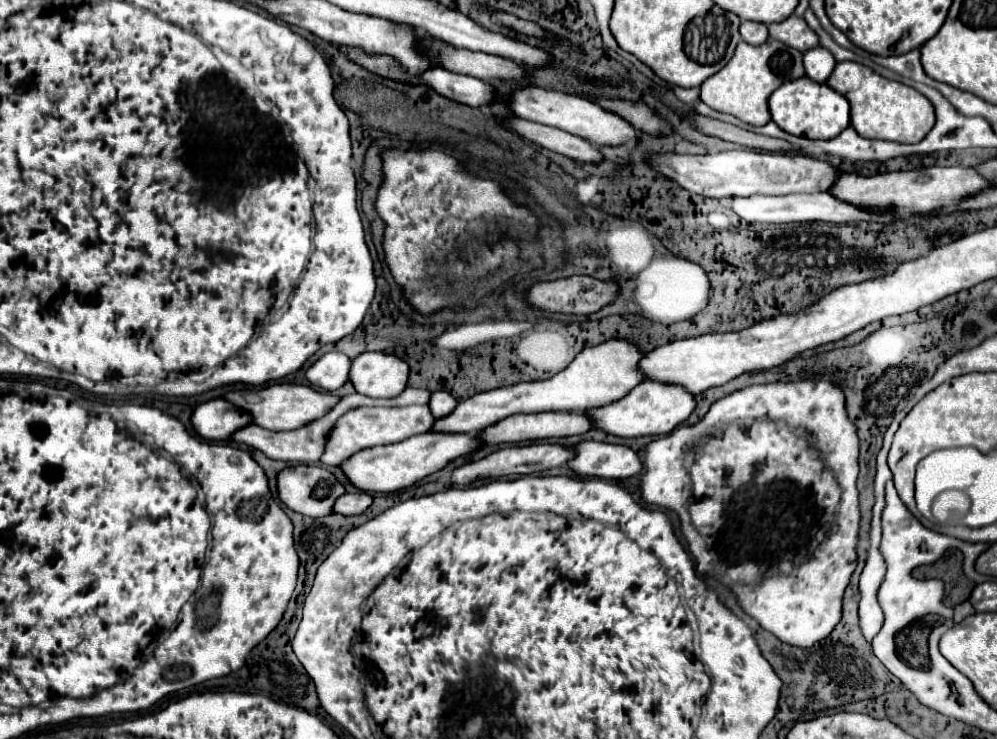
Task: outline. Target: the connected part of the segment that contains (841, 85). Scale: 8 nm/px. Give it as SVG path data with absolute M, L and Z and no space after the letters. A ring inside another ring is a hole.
M839 62L827 80L827 86L843 94L851 104L851 126L863 138L891 140L901 144L915 144L935 124L935 112L931 102L911 86L887 80L875 74L871 68L857 62ZM887 136L909 136L909 138L887 138Z

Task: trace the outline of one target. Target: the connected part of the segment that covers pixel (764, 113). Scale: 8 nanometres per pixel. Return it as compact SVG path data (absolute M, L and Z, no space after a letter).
M741 42L737 46L731 62L701 84L701 88L699 88L701 100L707 106L711 106L713 110L733 114L741 122L747 122L753 126L765 126L771 120L769 106L767 106L769 96L785 80L797 80L799 76L805 76L801 52L787 48L783 44L779 44L779 46L781 46L781 52L775 50L775 46L771 42L761 44L761 46L751 46L747 42Z

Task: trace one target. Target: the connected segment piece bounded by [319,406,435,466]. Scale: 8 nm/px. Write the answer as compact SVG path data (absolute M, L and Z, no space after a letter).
M359 406L343 414L335 426L327 432L327 444L325 450L319 458L321 464L325 466L339 466L347 456L371 448L371 446L381 446L381 444L393 444L407 440L413 434L423 434L431 430L431 412L427 406L405 406L405 408L371 408L371 406Z

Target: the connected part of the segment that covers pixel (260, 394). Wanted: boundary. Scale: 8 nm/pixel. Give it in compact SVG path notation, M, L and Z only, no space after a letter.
M289 382L269 384L265 388L249 388L249 390L241 390L241 392L231 390L231 392L225 392L223 398L229 400L233 406L241 408L243 412L247 412L257 426L263 426L265 430L275 430L275 432L295 430L297 426L305 426L305 422L311 422L311 420L327 414L327 410L331 410L331 406L335 406L335 400L339 400L339 396L319 392L311 386L289 384Z

